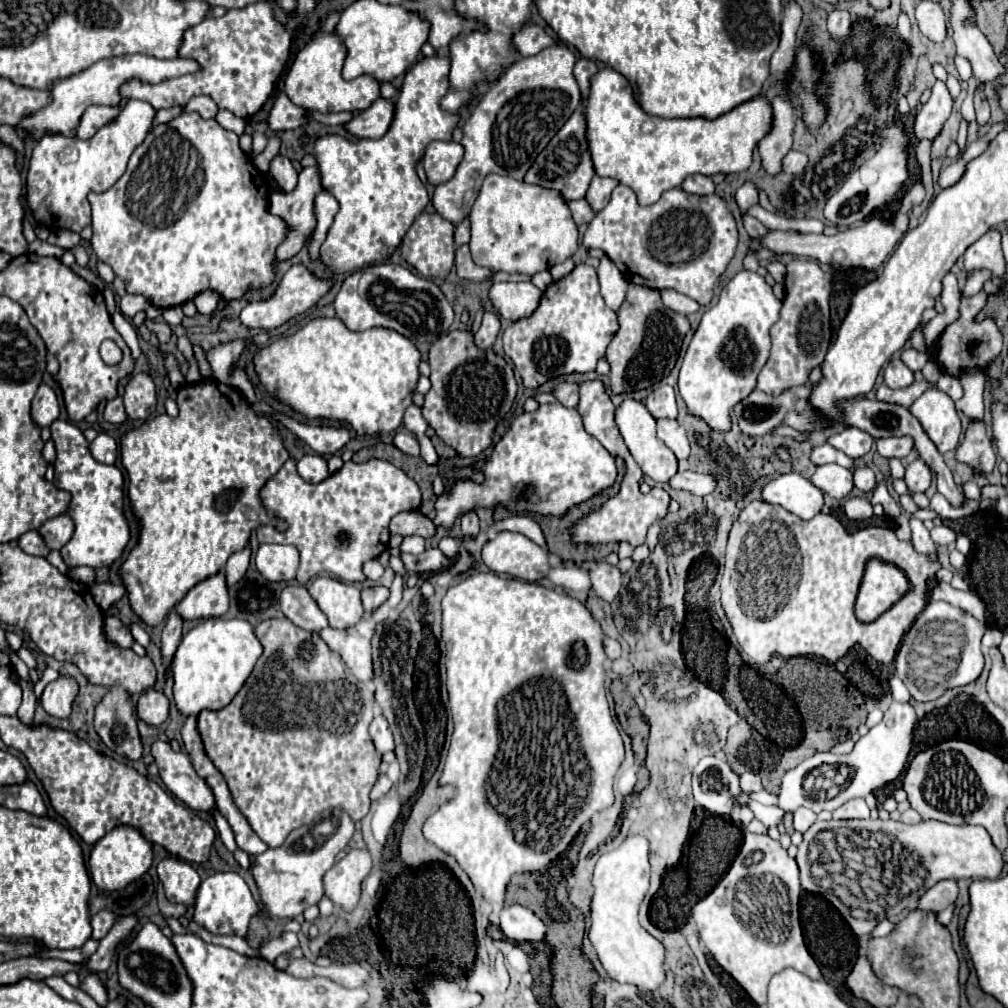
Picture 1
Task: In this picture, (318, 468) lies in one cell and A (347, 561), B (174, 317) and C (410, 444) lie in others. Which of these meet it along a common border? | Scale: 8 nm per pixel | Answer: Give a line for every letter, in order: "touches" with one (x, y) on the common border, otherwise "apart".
A: touches (306, 479)
B: apart
C: apart

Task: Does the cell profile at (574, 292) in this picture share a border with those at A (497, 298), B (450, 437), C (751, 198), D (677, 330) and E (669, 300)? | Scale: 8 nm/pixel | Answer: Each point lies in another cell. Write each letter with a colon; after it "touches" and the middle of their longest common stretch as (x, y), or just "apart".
A: touches (531, 312)
B: touches (513, 367)
C: apart
D: touches (613, 334)
E: apart

